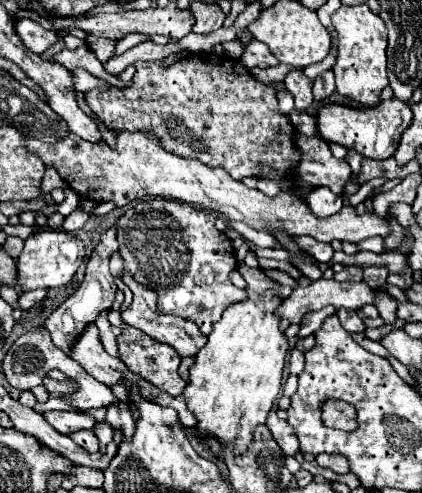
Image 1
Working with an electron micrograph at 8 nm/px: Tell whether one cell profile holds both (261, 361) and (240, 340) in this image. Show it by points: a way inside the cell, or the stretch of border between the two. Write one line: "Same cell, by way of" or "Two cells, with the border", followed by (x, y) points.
Same cell, by way of (247, 354)

